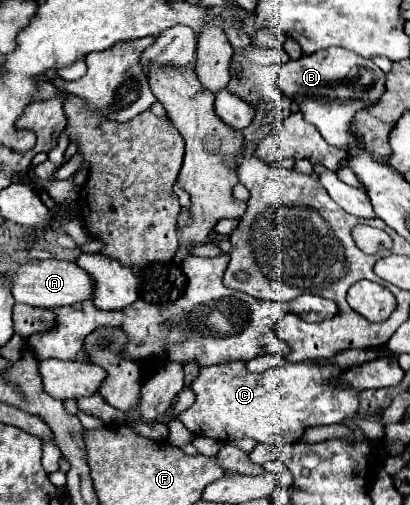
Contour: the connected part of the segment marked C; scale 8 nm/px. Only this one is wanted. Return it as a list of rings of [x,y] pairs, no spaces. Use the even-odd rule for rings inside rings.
[[[244,361],[210,365],[200,369],[200,375],[192,381],[196,401],[182,411],[178,419],[196,437],[210,437],[216,441],[256,439],[274,445],[294,443],[306,427],[340,423],[356,411],[356,391],[330,387],[340,373],[342,369],[330,365],[318,367],[312,363],[290,361],[258,375],[248,373]]]

